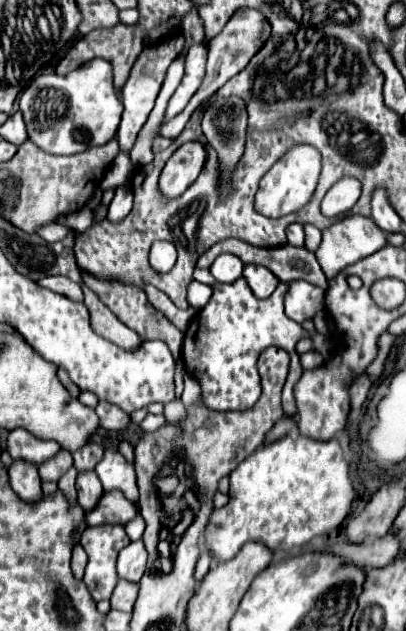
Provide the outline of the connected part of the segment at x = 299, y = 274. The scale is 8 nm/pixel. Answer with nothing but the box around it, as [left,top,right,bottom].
[196,241,327,289]

